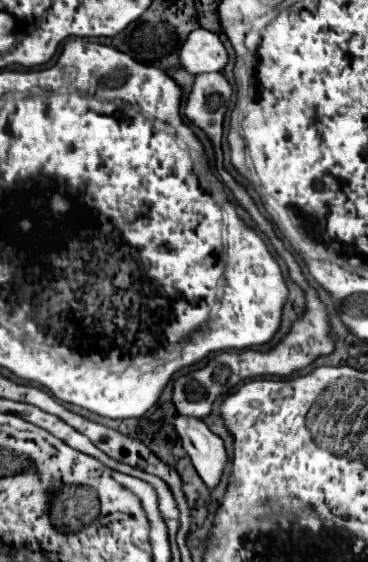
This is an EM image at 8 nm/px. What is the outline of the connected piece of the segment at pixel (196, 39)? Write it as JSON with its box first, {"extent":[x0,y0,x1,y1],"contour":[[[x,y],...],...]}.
{"extent":[178,28,228,76],"contour":[[[204,28],[192,30],[188,34],[186,42],[180,46],[178,58],[180,66],[194,76],[204,72],[218,72],[228,62],[228,54],[218,36]]]}

